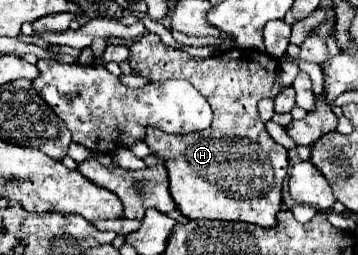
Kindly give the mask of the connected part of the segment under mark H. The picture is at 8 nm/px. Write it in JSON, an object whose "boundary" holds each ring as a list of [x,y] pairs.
{"boundary":[[[145,33],[142,38],[133,43],[130,46],[130,65],[134,69],[134,75],[151,77],[151,81],[164,81],[168,79],[173,79],[173,77],[183,77],[187,79],[197,91],[201,91],[201,95],[209,101],[209,105],[213,107],[213,125],[209,129],[205,129],[203,133],[197,133],[197,135],[167,135],[159,129],[149,129],[147,131],[147,139],[145,143],[155,151],[155,155],[159,157],[165,157],[165,167],[169,171],[169,181],[171,181],[171,195],[177,203],[177,209],[187,217],[187,219],[219,219],[219,221],[245,221],[245,223],[253,223],[253,225],[259,225],[259,227],[275,227],[277,225],[277,213],[281,211],[281,187],[283,187],[283,181],[285,181],[285,175],[287,175],[287,169],[289,169],[289,155],[287,155],[287,149],[281,147],[279,143],[275,143],[271,139],[271,135],[267,133],[265,125],[261,123],[259,119],[259,113],[257,113],[257,103],[265,97],[275,97],[283,91],[283,83],[277,83],[277,61],[263,53],[263,51],[249,51],[249,49],[227,49],[223,53],[217,53],[217,55],[211,55],[211,57],[191,57],[187,55],[185,51],[179,51],[179,49],[171,49],[167,45],[163,45],[158,35],[154,33]]]}

